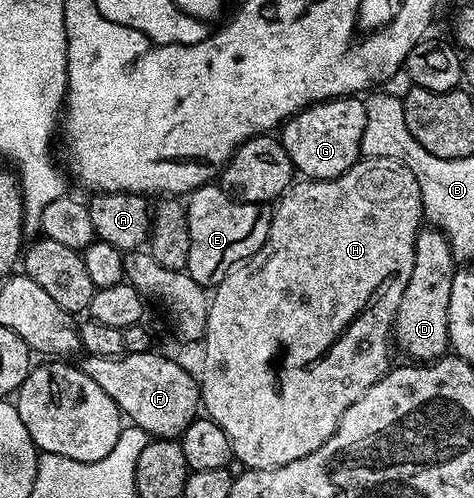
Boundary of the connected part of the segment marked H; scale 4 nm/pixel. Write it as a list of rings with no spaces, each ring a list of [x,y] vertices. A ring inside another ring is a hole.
[[[362,157],[351,169],[347,169],[334,179],[294,182],[289,190],[276,200],[269,220],[267,241],[250,259],[234,267],[220,283],[216,284],[209,301],[207,329],[203,340],[205,360],[201,363],[201,375],[199,371],[201,407],[204,414],[214,419],[219,429],[223,429],[223,433],[227,433],[227,441],[231,441],[233,458],[238,464],[245,463],[241,465],[258,471],[282,467],[291,461],[299,461],[299,457],[307,457],[307,453],[315,453],[315,449],[319,449],[319,445],[323,445],[323,441],[327,441],[327,437],[335,433],[346,409],[355,401],[359,401],[359,397],[363,397],[363,393],[367,393],[367,389],[371,389],[371,385],[375,385],[391,369],[389,343],[391,347],[391,332],[395,327],[397,304],[390,301],[386,307],[376,307],[373,303],[367,304],[366,307],[364,305],[374,291],[393,275],[399,277],[398,280],[401,281],[411,277],[417,252],[417,232],[422,230],[422,227],[423,208],[419,181],[415,181],[415,173],[411,173],[407,165],[387,157],[378,159]],[[293,303],[301,307],[301,311],[297,311],[297,315],[301,315],[301,323],[297,323],[297,327],[289,323],[289,315],[293,315],[293,311],[285,311],[285,307],[293,307]]]

